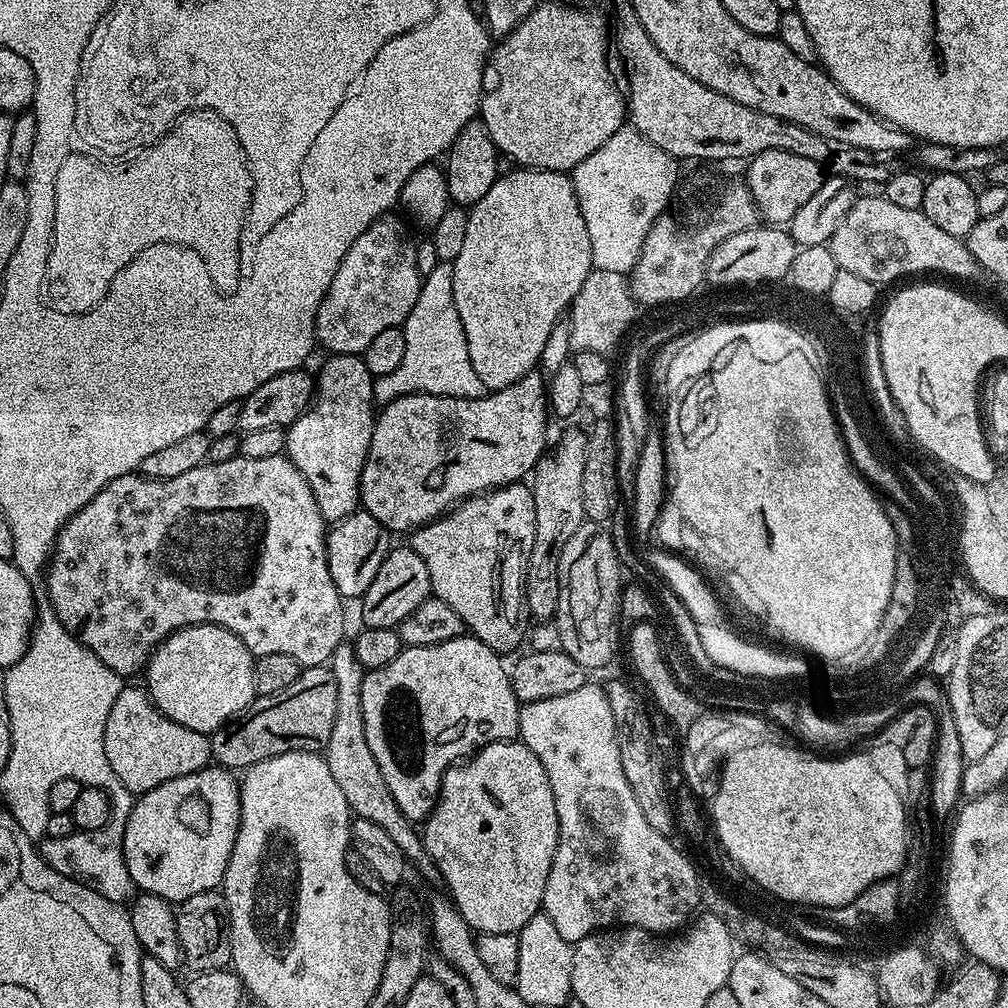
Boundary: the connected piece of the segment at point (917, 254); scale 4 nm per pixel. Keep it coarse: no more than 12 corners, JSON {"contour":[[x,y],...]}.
{"contour":[[859,197],[827,245],[877,286],[982,274],[921,210]]}

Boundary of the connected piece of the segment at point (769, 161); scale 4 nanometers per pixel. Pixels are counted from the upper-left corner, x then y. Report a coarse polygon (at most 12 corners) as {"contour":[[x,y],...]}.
{"contour":[[786,150],[747,161],[761,217],[787,225],[826,173]]}

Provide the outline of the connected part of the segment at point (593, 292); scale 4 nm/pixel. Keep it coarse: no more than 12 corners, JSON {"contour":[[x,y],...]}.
{"contour":[[593,269],[568,312],[575,353],[609,355],[636,314],[616,271]]}

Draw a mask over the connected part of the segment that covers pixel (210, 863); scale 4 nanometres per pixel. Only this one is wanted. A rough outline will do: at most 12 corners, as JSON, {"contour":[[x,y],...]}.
{"contour":[[209,766],[135,797],[124,835],[140,892],[219,889],[240,785]]}

